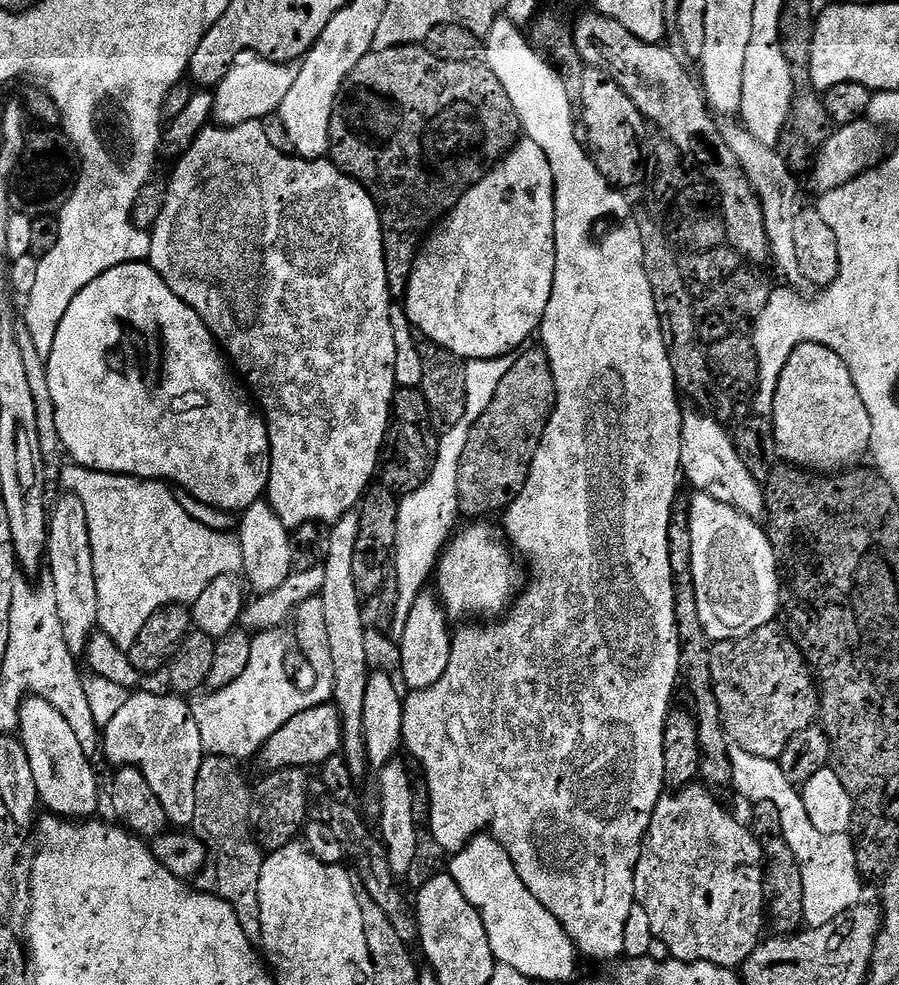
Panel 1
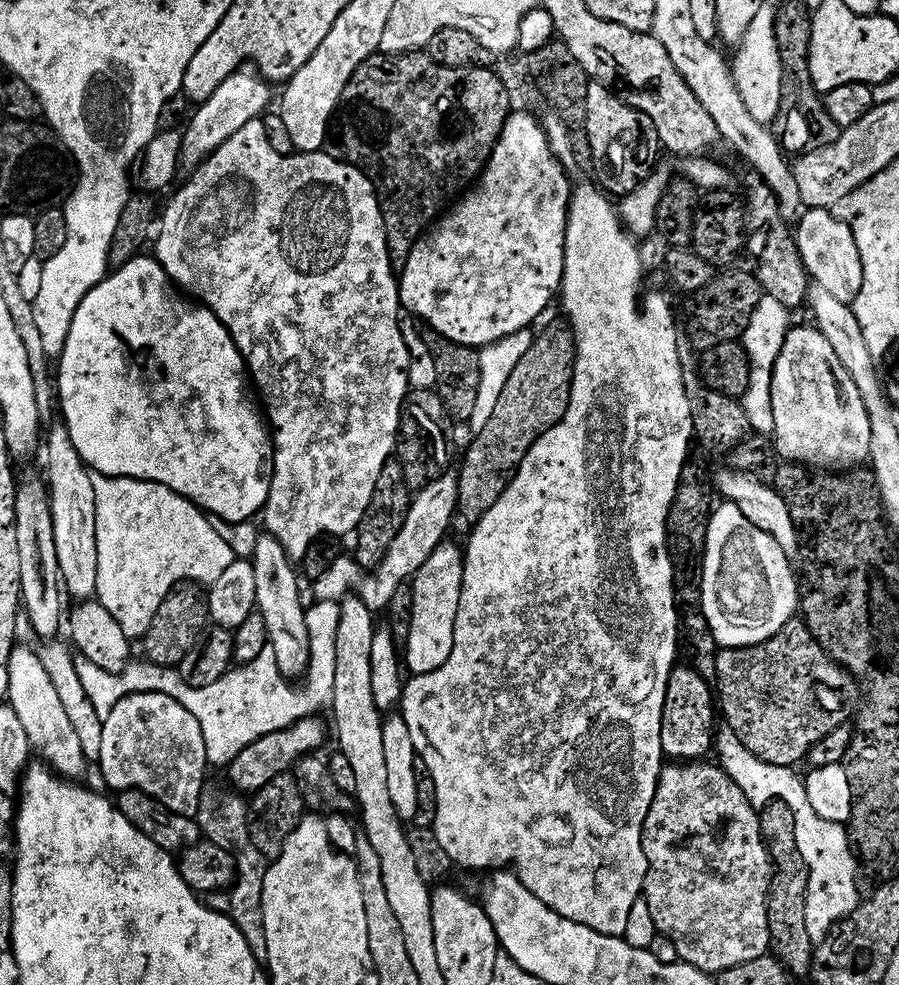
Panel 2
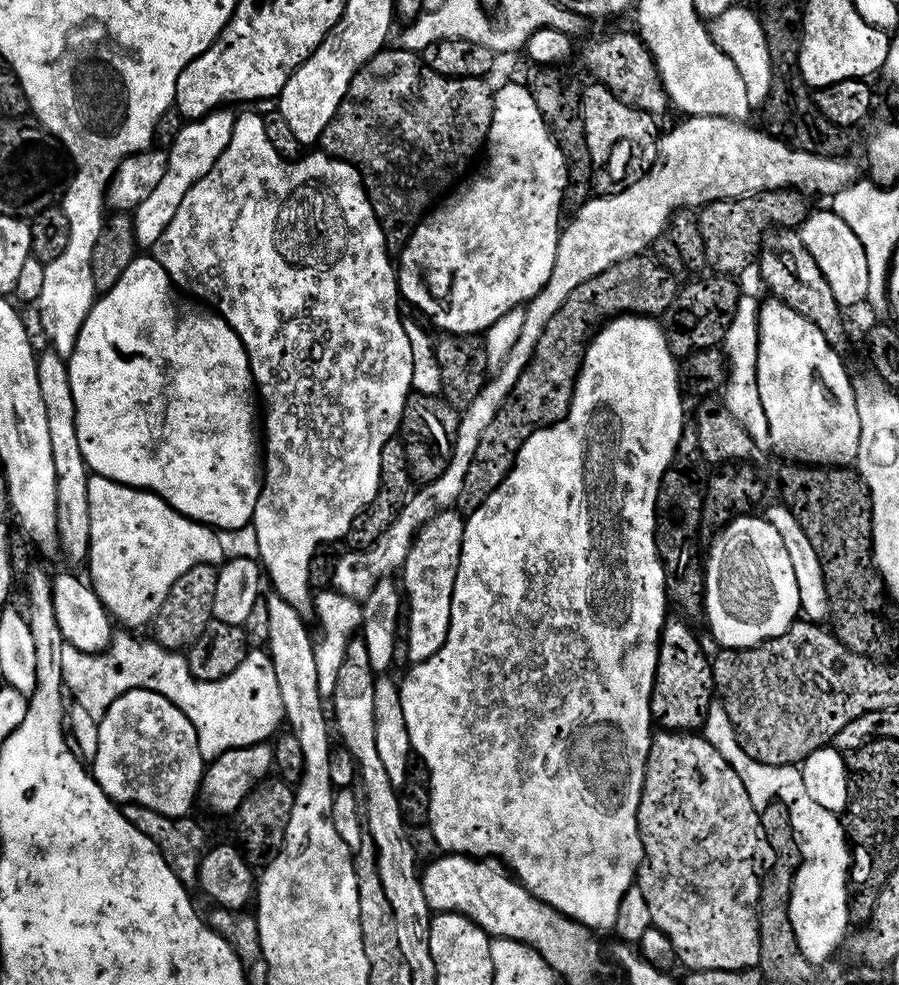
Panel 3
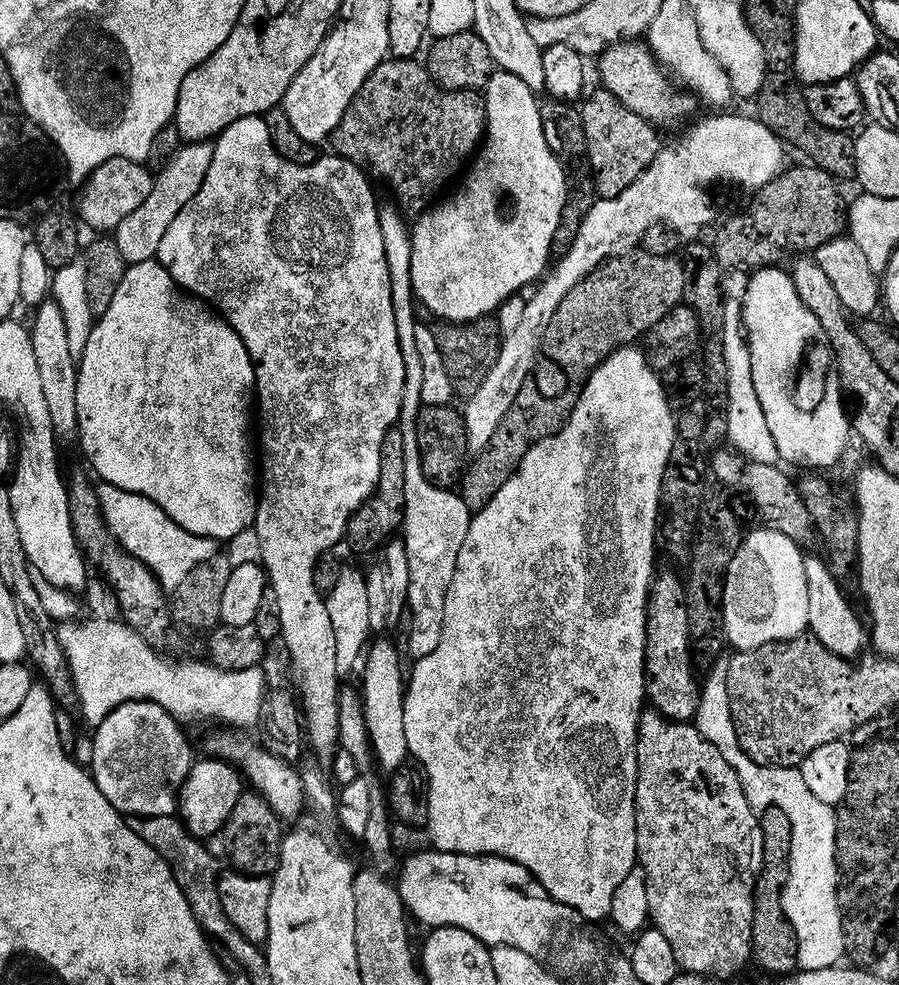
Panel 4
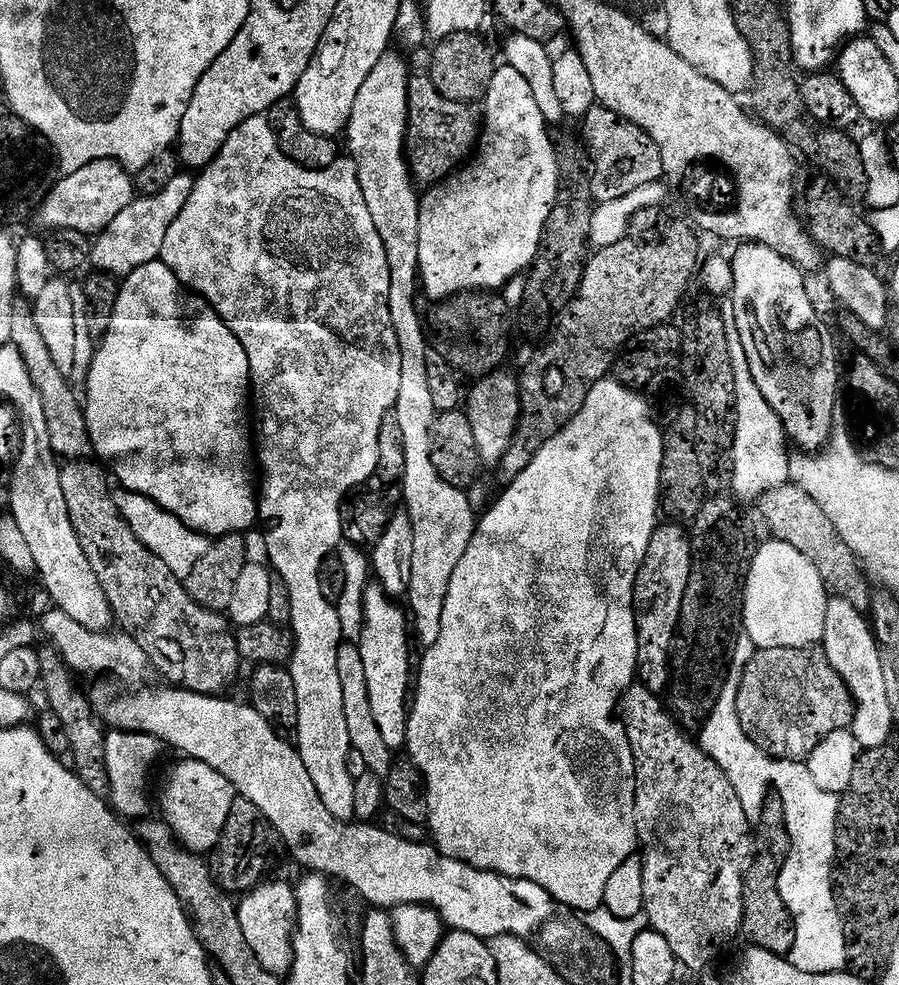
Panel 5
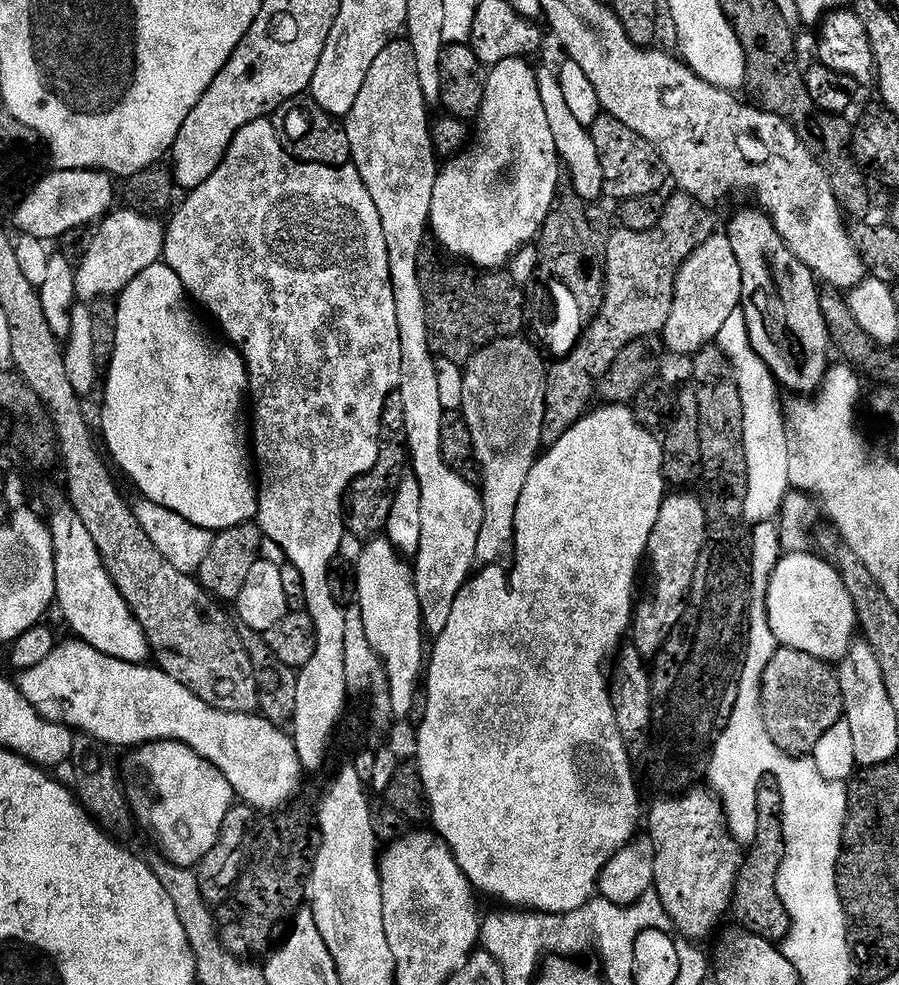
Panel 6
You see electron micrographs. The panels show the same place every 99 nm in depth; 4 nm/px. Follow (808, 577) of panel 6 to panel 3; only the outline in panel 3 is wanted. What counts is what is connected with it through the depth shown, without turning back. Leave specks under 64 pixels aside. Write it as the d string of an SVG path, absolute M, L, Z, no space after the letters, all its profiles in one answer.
M749 514L737 516L717 536L706 560L704 590L708 628L719 647L756 648L789 632L801 615L800 595L782 534L767 518Z

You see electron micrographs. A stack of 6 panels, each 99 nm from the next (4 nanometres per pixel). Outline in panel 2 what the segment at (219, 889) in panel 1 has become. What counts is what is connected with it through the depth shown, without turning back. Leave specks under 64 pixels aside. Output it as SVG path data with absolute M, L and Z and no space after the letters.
M205 787L204 792L200 795L198 814L194 819L200 825L200 830L205 841L217 844L223 848L234 846L241 852L244 862L240 867L239 888L236 888L232 896L217 893L214 898L206 900L206 904L207 907L213 908L218 914L230 918L230 922L234 922L234 926L238 926L242 938L246 938L246 942L250 946L254 958L264 962L267 961L268 951L266 950L266 934L264 933L264 915L262 914L262 906L260 905L258 859L256 850L252 851L252 848L244 846L248 843L248 839L250 839L248 804L243 795L237 794L227 787L225 788Z

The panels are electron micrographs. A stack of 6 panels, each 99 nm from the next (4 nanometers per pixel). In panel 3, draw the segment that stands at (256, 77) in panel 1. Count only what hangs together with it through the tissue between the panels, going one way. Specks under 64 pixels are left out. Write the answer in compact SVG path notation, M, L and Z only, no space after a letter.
M221 110L212 112L209 116L203 116L200 120L193 120L185 123L184 129L178 134L178 138L167 149L168 169L166 178L162 178L162 183L155 188L154 194L142 202L134 213L133 234L136 236L136 246L140 250L155 249L157 242L166 234L166 226L174 222L174 214L178 214L178 206L182 206L182 201L186 194L198 181L226 154L226 146L230 146L230 138L234 138L236 129L237 113L232 110Z

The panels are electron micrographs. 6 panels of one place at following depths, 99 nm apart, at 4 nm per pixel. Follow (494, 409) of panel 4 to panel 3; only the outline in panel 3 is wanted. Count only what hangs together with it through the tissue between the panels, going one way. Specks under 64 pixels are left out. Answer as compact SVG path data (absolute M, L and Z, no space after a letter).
M689 116L683 122L685 124L678 125L673 132L665 131L661 135L655 166L641 180L634 182L634 186L630 186L613 196L595 198L596 200L590 201L589 204L582 205L580 213L569 224L567 221L566 227L560 234L558 258L554 262L554 274L550 274L550 282L547 286L524 308L526 322L522 326L522 334L518 338L518 342L514 342L514 350L510 352L503 364L495 369L494 375L484 385L482 394L478 394L474 406L470 406L461 415L460 429L456 435L456 445L452 451L450 466L446 466L442 478L438 478L435 484L423 485L419 489L420 493L417 491L407 497L404 509L400 511L400 516L392 523L390 530L386 530L386 534L382 534L382 538L378 538L376 545L367 550L348 550L345 556L341 555L337 559L336 573L332 579L335 591L341 592L346 598L357 602L368 600L370 594L374 594L374 586L378 586L378 582L395 577L403 569L406 558L410 558L410 552L420 531L440 512L447 512L459 505L462 486L466 486L466 474L470 474L470 466L476 461L478 446L482 446L482 436L486 434L486 430L490 430L490 426L496 421L512 393L516 391L522 374L528 371L538 342L542 338L546 326L550 326L552 314L556 312L558 307L566 304L570 294L574 294L574 290L578 290L578 286L598 278L598 274L610 270L610 266L614 266L618 262L647 253L648 247L652 243L653 247L669 231L673 216L681 210L699 210L704 205L713 204L719 200L742 200L746 196L759 196L762 192L779 192L781 190L795 190L805 194L813 192L816 196L831 198L839 192L851 188L861 179L861 165L859 168L852 161L852 158L835 160L825 156L815 156L809 152L801 152L799 147L793 146L791 143L789 143L790 145L783 144L782 141L775 140L774 137L767 136L764 132L747 128L749 125L739 120L727 120L713 116Z

